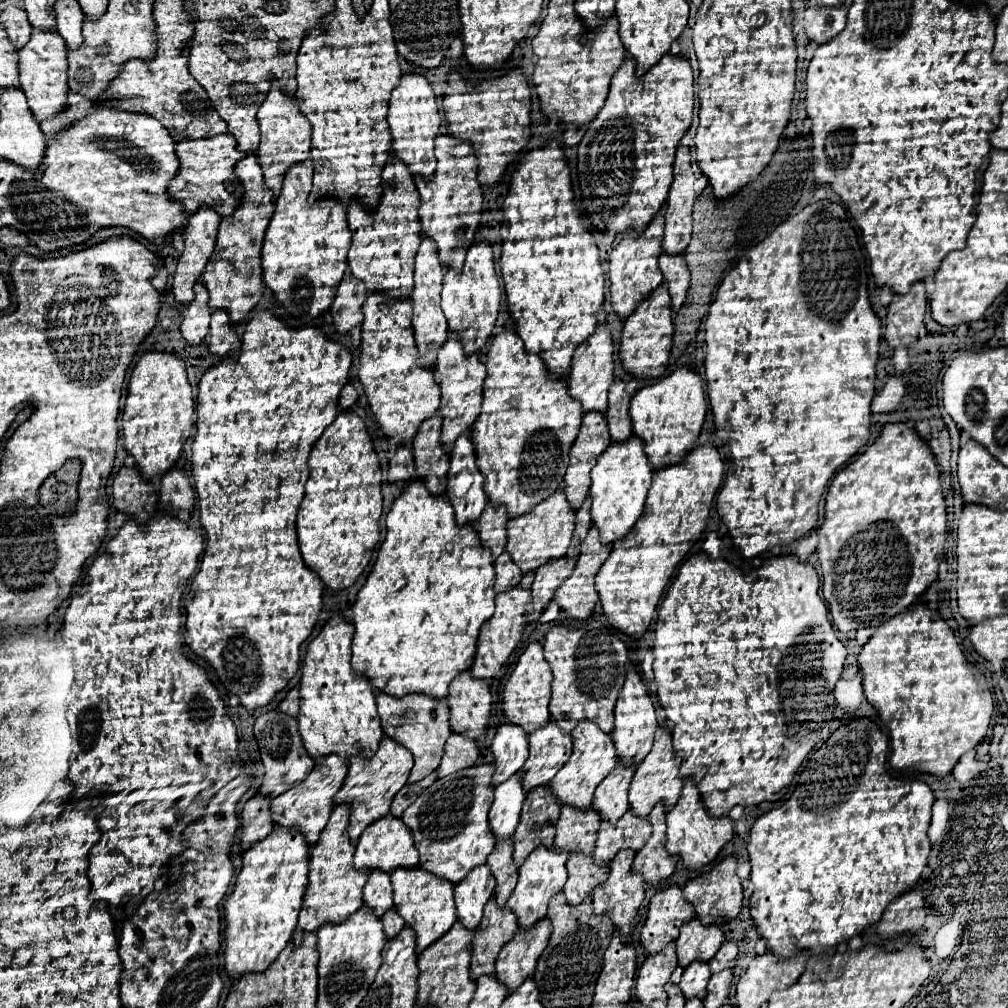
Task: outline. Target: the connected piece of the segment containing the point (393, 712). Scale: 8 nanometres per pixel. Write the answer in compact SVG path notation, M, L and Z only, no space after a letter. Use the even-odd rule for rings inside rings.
M377 693L377 709L381 715L383 731L389 739L403 745L411 751L415 765L409 775L409 785L425 779L429 773L433 773L443 757L443 745L447 737L451 735L449 727L449 707L447 701L435 701L427 695L407 695L405 699L393 699L391 695L379 695Z

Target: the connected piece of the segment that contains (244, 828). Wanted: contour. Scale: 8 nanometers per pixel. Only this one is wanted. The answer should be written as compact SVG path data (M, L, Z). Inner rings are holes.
M255 795L241 811L241 851L247 851L253 843L263 841L273 831L269 799Z

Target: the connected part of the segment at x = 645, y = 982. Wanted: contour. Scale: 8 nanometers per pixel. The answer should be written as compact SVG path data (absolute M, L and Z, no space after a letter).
M669 943L669 947L665 947L665 951L661 951L657 955L649 955L637 973L635 999L647 1007L655 999L667 1001L665 985L667 985L671 973L675 971L675 967L677 967L675 943Z

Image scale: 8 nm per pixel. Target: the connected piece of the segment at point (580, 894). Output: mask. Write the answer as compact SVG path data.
M569 855L567 859L569 879L565 883L565 899L569 905L579 905L583 899L591 895L591 891L605 883L609 869L599 867L593 859L585 859L585 855Z

